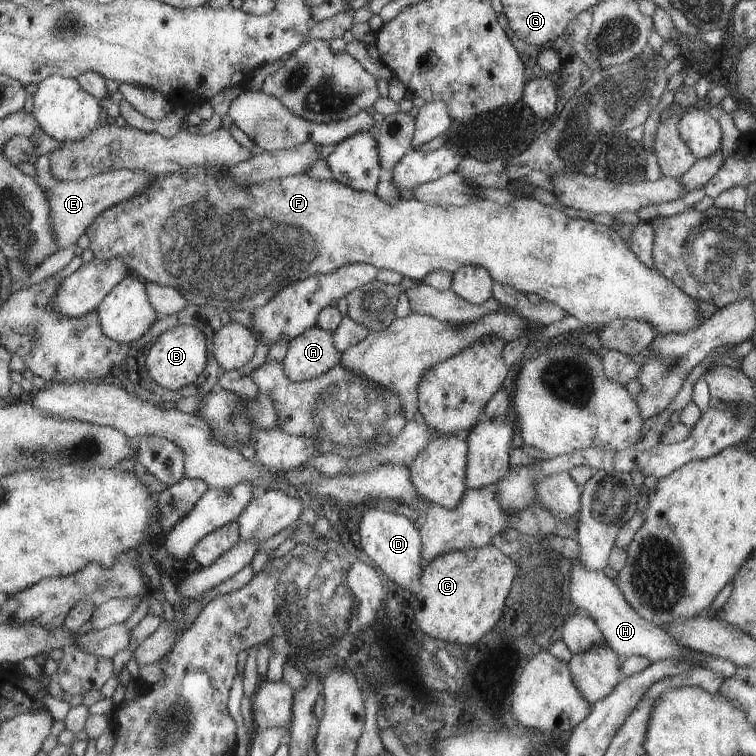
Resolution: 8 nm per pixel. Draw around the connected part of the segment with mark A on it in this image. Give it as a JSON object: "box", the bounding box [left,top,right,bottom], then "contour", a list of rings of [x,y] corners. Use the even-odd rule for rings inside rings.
{"box":[282,325,343,382],"contour":[[[314,325],[290,341],[282,365],[290,380],[302,382],[336,367],[343,355],[334,342],[333,333]]]}

